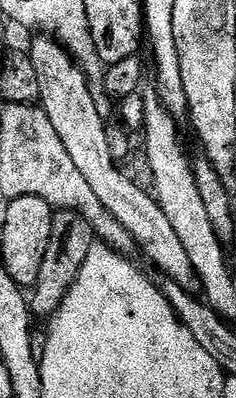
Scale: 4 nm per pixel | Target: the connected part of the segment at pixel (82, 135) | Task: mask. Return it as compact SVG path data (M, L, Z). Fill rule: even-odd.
M41 34L27 54L31 58L31 66L35 66L35 75L39 81L41 99L39 107L45 111L47 118L51 118L51 126L55 126L55 134L59 134L59 142L63 142L71 162L79 169L79 174L91 186L95 198L103 202L103 206L131 234L136 251L142 252L170 284L178 284L184 292L193 294L198 291L199 283L195 268L187 258L179 237L163 214L156 199L148 191L145 192L133 180L128 180L120 172L118 163L113 160L110 147L107 146L107 122L99 118L95 110L91 90L80 65L69 56L69 52L53 38Z

